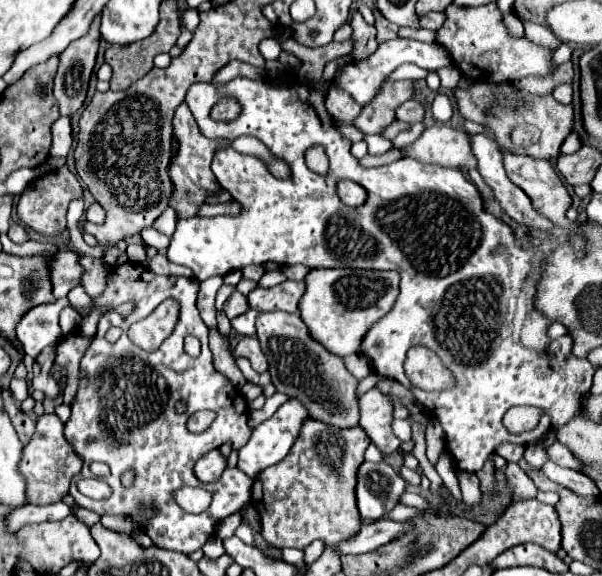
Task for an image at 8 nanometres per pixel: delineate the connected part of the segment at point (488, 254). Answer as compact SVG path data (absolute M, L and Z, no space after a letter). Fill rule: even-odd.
M239 77L239 79L231 79L229 83L221 83L221 85L199 81L199 83L193 83L193 85L189 87L187 97L185 97L185 103L189 105L189 109L191 109L191 113L193 113L193 117L195 117L199 129L203 129L203 135L205 135L205 137L209 137L209 139L227 137L229 141L235 141L239 135L253 135L253 137L261 139L261 141L271 149L273 155L283 157L285 161L289 161L289 165L291 165L291 179L289 179L289 181L279 181L279 179L275 179L275 177L265 169L263 161L257 159L257 157L253 157L253 155L241 155L241 153L237 153L235 149L219 151L219 153L215 155L215 165L211 165L211 169L213 169L217 181L221 183L221 187L223 187L225 191L229 191L231 197L243 205L243 213L241 213L239 217L211 217L211 219L209 219L209 217L193 217L193 219L181 219L181 221L177 221L177 229L175 229L175 233L173 233L173 237L171 237L171 243L169 243L169 249L167 249L169 261L179 263L179 265L185 265L185 267L191 267L193 273L195 273L195 277L197 277L199 281L205 281L205 279L217 277L217 275L227 275L227 273L231 273L231 271L245 269L247 265L253 265L253 263L263 265L263 263L267 263L267 261L275 261L275 263L279 263L279 265L295 265L295 263L301 263L301 265L305 265L305 267L309 267L309 269L315 269L315 267L343 267L343 269L345 269L345 267L349 267L349 269L397 271L399 277L401 277L397 301L395 301L393 309L391 309L385 317L381 317L381 319L367 331L367 335L363 337L363 343L361 343L361 351L371 359L373 369L375 369L381 377L383 377L383 375L391 375L391 381L397 381L397 383L401 383L403 387L407 387L407 389L413 393L413 397L425 407L427 415L429 415L431 419L435 419L435 421L441 423L441 427L443 427L443 431L445 431L445 439L447 439L447 449L445 449L445 451L453 457L455 467L457 467L459 471L477 473L477 471L485 465L487 457L495 451L495 447L497 447L499 443L511 441L511 443L517 443L517 445L525 445L525 443L537 441L537 439L541 439L543 435L547 435L549 429L551 429L551 417L547 415L547 411L549 411L549 409L553 407L553 403L561 397L561 393L565 391L567 381L565 381L565 375L563 375L563 373L559 373L559 371L555 371L555 367L551 367L547 355L537 353L537 351L533 351L533 349L527 349L527 347L515 343L513 337L511 337L511 325L509 325L509 321L507 321L507 309L509 309L509 297L513 295L513 287L515 287L515 279L517 279L517 277L513 275L515 269L513 269L511 265L513 265L513 257L517 255L517 251L519 251L519 263L521 263L523 253L521 253L521 249L517 247L509 225L505 225L503 221L499 221L497 217L493 217L491 213L485 211L477 187L475 187L475 185L463 175L463 171L457 169L457 167L443 167L443 165L427 165L427 167L425 167L423 163L419 163L417 159L411 159L411 157L401 157L401 159L397 159L397 161L393 161L393 163L389 163L389 165L383 165L383 167L373 167L373 169L361 167L359 161L349 153L351 143L349 143L345 137L341 137L341 135L337 133L337 129L335 129L335 125L333 125L333 119L327 115L327 109L325 109L325 105L323 105L323 101L325 101L325 93L323 93L323 91L317 91L317 89L311 87L311 85L271 85L271 83L273 83L271 79L267 79L267 81L251 81L251 79ZM223 97L237 99L237 103L241 105L239 117L233 119L233 121L227 121L227 123L223 123L223 121L213 121L211 115L209 115L209 113L211 113L211 107L213 107L215 103L219 103L219 99L223 99ZM311 145L323 145L325 151L327 151L327 155L329 155L329 171L327 171L325 175L317 175L317 173L309 171L307 165L305 165L305 151L307 151ZM339 179L351 179L351 181L363 185L363 187L367 189L367 195L369 195L367 201L365 201L361 207L347 207L347 205L343 205L343 203L339 201L337 193L335 193L335 183L337 183ZM413 345L425 345L425 347L433 349L433 351L443 359L443 363L455 373L455 377L457 377L457 387L438 393L426 392L413 387L413 385L409 383L405 371L403 371L405 353L407 353L409 347L413 347ZM519 405L539 407L539 409L543 411L543 415L541 415L539 425L537 425L535 429L525 431L525 433L519 433L519 435L513 435L513 433L509 433L507 427L503 425L503 417L505 417L505 413L507 413L511 407L519 407Z

